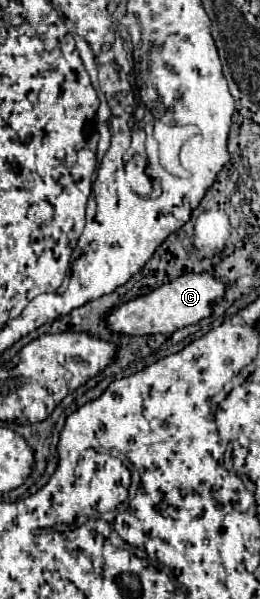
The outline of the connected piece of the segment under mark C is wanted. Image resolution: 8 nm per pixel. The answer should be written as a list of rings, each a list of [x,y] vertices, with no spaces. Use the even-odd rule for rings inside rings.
[[[186,273],[176,281],[170,281],[152,293],[136,297],[126,305],[114,309],[108,317],[108,325],[118,333],[128,335],[150,335],[150,333],[174,333],[186,325],[192,325],[200,319],[212,315],[212,309],[224,299],[228,285],[222,279],[216,279],[210,273]]]

